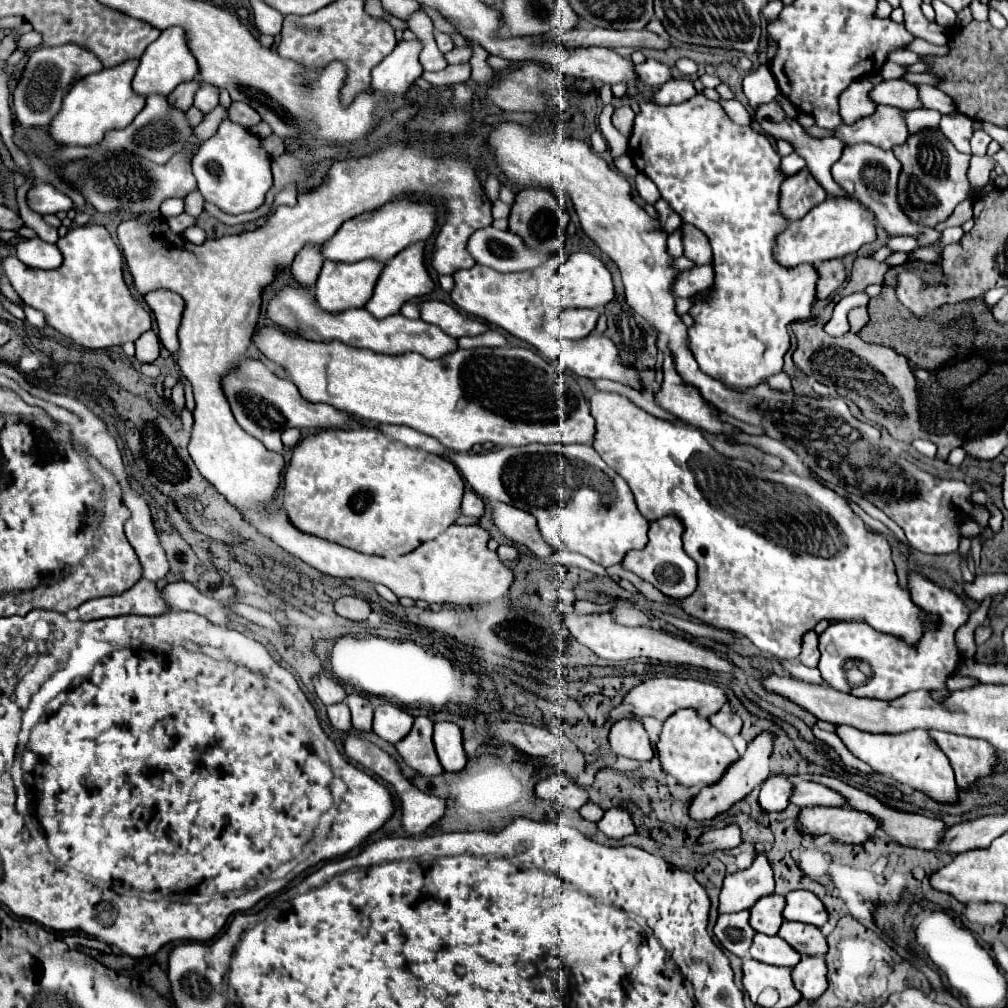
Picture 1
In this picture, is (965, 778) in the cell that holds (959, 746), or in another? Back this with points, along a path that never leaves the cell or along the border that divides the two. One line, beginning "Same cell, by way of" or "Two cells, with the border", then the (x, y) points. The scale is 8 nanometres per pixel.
Same cell, by way of (967, 762)

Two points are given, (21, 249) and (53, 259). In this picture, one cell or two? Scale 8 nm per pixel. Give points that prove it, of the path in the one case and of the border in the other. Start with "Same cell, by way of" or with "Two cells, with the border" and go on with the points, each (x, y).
Same cell, by way of (48, 259)

